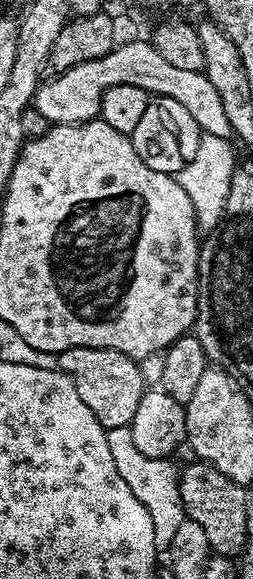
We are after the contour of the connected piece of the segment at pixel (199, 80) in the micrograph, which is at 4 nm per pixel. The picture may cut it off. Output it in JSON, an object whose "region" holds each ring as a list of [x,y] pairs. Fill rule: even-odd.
{"region":[[[139,39],[127,45],[119,45],[106,57],[88,63],[80,63],[68,71],[51,76],[50,109],[48,116],[51,125],[79,125],[85,121],[93,121],[100,114],[100,103],[104,99],[104,91],[117,85],[131,85],[146,95],[171,97],[176,103],[184,103],[192,119],[196,119],[198,128],[208,135],[216,135],[220,139],[230,141],[234,137],[232,127],[228,123],[228,115],[224,111],[220,95],[216,87],[208,83],[203,71],[184,71],[172,67],[160,56],[160,51],[149,40]]]}

